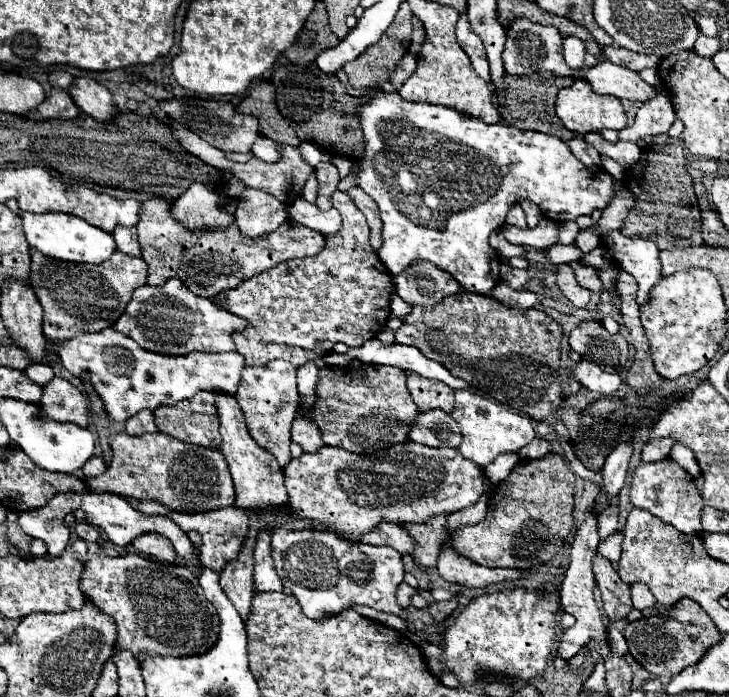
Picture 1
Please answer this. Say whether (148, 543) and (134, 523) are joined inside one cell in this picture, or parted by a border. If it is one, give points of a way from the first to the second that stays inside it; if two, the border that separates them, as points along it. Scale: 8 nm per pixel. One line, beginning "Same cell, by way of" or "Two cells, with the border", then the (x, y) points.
Two cells, with the border (130, 544), (135, 537), (142, 534), (147, 534), (148, 532), (158, 533), (171, 540), (179, 557)

